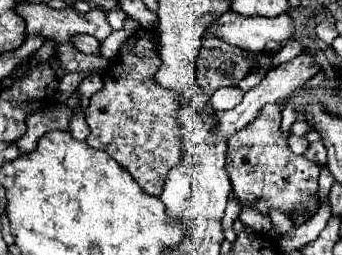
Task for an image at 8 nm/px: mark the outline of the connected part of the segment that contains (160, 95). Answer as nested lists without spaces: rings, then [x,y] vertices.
[[[140,30],[124,42],[120,49],[120,52],[124,52],[121,53],[120,62],[104,74],[102,90],[90,98],[90,106],[86,108],[86,120],[92,130],[86,142],[92,148],[108,152],[118,164],[122,164],[132,174],[132,178],[140,184],[140,188],[150,196],[160,196],[168,170],[176,166],[182,156],[180,132],[176,128],[176,114],[180,110],[178,96],[154,82],[154,74],[160,68],[160,56],[158,56],[160,43],[156,36],[158,36],[156,30]]]

